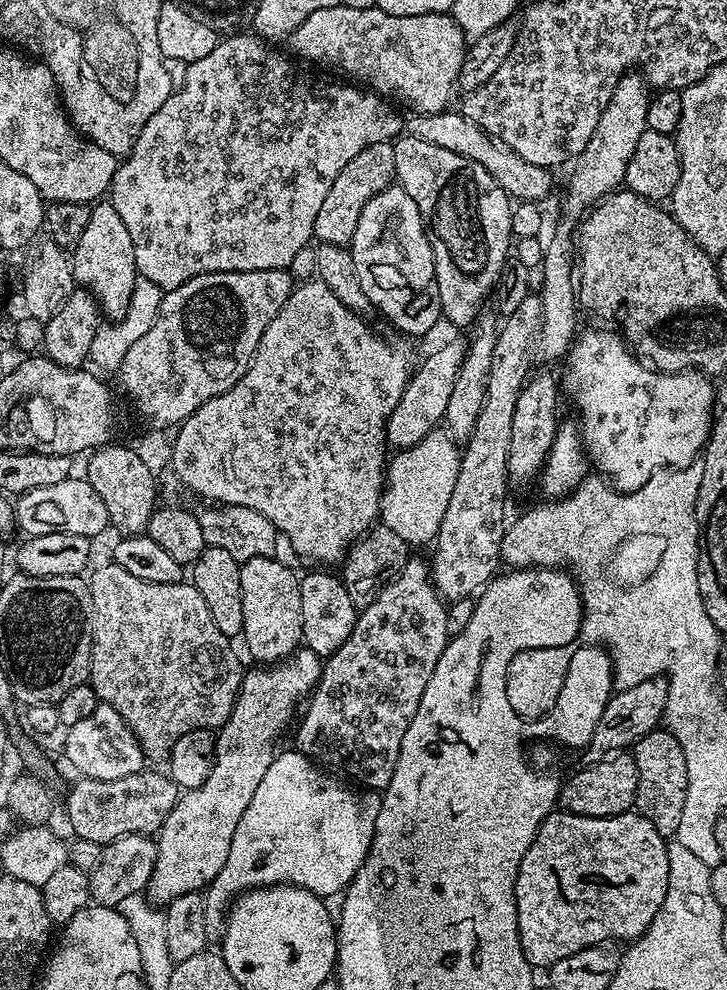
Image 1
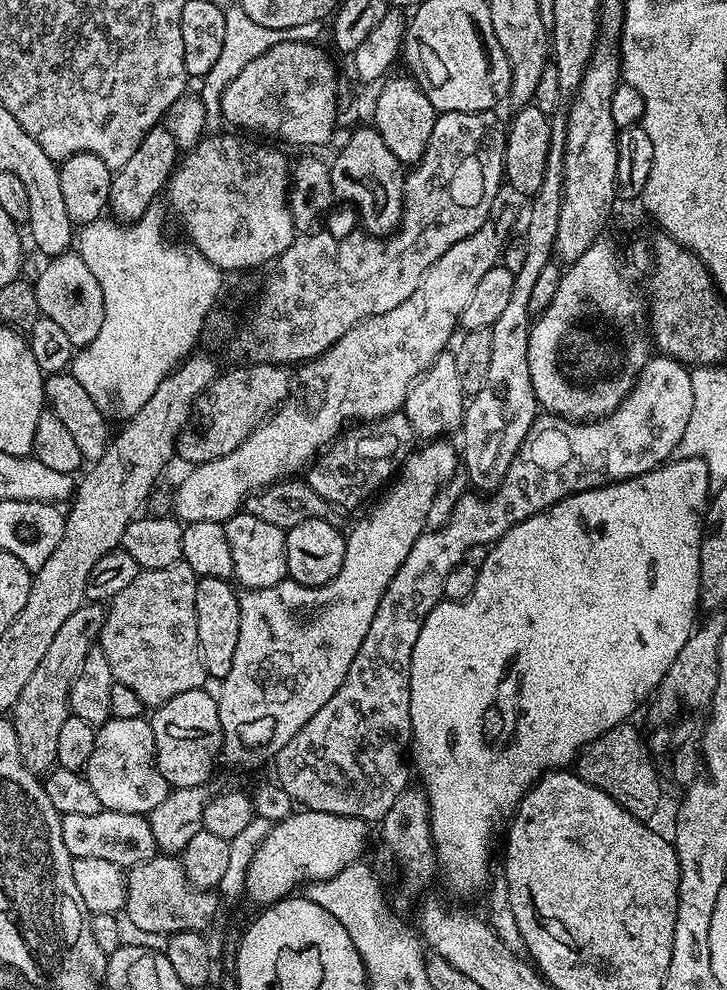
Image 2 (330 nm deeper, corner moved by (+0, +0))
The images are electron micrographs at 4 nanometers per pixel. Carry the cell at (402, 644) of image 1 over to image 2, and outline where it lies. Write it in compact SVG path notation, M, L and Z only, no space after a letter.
M656 354L649 358L640 375L636 377L635 385L628 392L627 398L603 420L577 422L551 414L537 415L518 450L518 454L514 458L514 462L510 464L510 470L506 470L506 478L498 485L495 492L488 495L471 494L472 496L462 497L453 506L452 517L445 522L444 528L436 528L433 532L432 529L426 530L422 533L418 542L414 542L414 546L410 546L410 554L406 554L406 562L402 562L402 566L398 566L398 574L394 574L390 586L386 586L386 594L382 594L382 602L378 602L378 610L374 613L374 622L370 622L370 630L366 630L366 638L362 638L362 646L358 646L358 654L354 654L354 662L350 662L350 670L346 670L346 678L342 682L342 686L338 686L338 690L334 690L334 698L330 698L330 702L326 702L326 706L322 706L322 710L318 710L318 714L314 714L314 718L310 718L310 722L306 722L306 726L302 726L302 730L298 730L298 734L294 734L294 738L290 738L290 742L286 742L286 746L282 746L282 750L278 750L278 754L274 757L274 765L276 764L275 783L279 784L282 790L286 790L286 794L290 794L293 802L299 805L301 809L309 812L353 816L365 822L379 822L384 819L386 810L390 810L390 806L394 806L394 798L398 798L398 794L402 794L402 790L409 787L410 784L410 780L408 780L410 764L406 757L409 755L412 742L410 658L414 654L414 642L418 642L418 634L422 631L422 622L426 622L430 610L434 610L434 606L438 606L441 600L444 599L444 587L446 586L446 578L450 575L450 570L454 570L454 566L465 563L467 556L464 555L467 554L468 548L476 548L479 544L484 544L483 546L495 545L496 541L502 539L515 524L526 518L534 518L534 514L539 512L547 512L550 506L562 502L567 496L601 488L607 484L617 484L619 480L629 480L635 476L641 476L660 467L661 464L671 461L674 453L679 449L682 434L686 432L686 422L690 420L690 410L694 408L694 386L690 386L691 377L692 373L689 365L682 364L679 360L669 356Z

